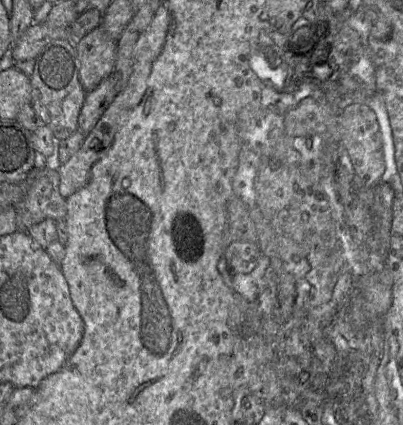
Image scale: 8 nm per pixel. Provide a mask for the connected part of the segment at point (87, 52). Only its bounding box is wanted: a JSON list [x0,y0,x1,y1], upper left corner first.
[73,25,117,93]

